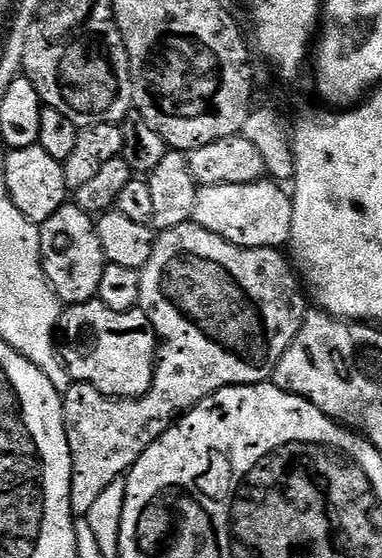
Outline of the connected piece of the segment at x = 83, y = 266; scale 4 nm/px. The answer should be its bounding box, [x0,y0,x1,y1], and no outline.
[39,204,106,306]

